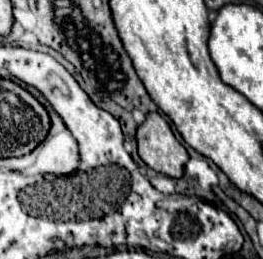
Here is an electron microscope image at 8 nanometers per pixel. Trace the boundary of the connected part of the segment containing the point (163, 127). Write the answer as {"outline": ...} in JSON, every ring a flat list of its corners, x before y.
{"outline":[[152,112,136,134,140,158,156,172,168,174,170,178,182,178,184,166,188,162,186,148,176,140,170,124]]}

